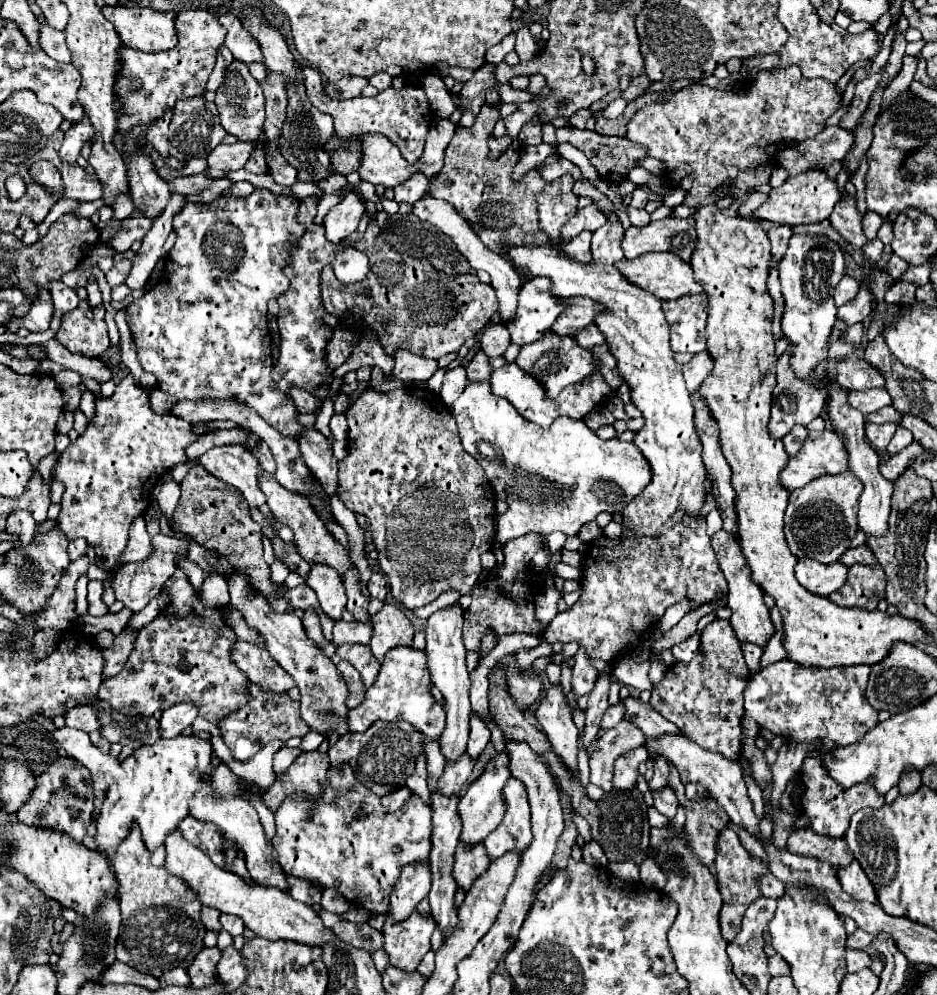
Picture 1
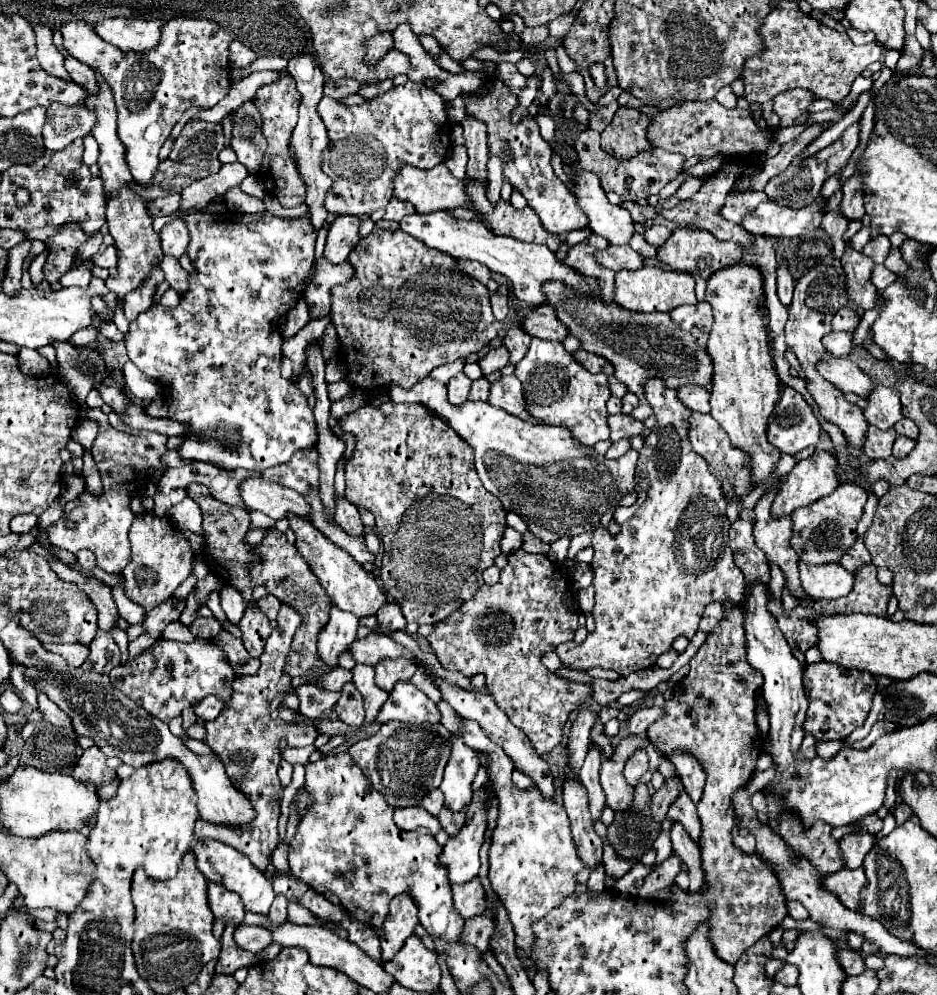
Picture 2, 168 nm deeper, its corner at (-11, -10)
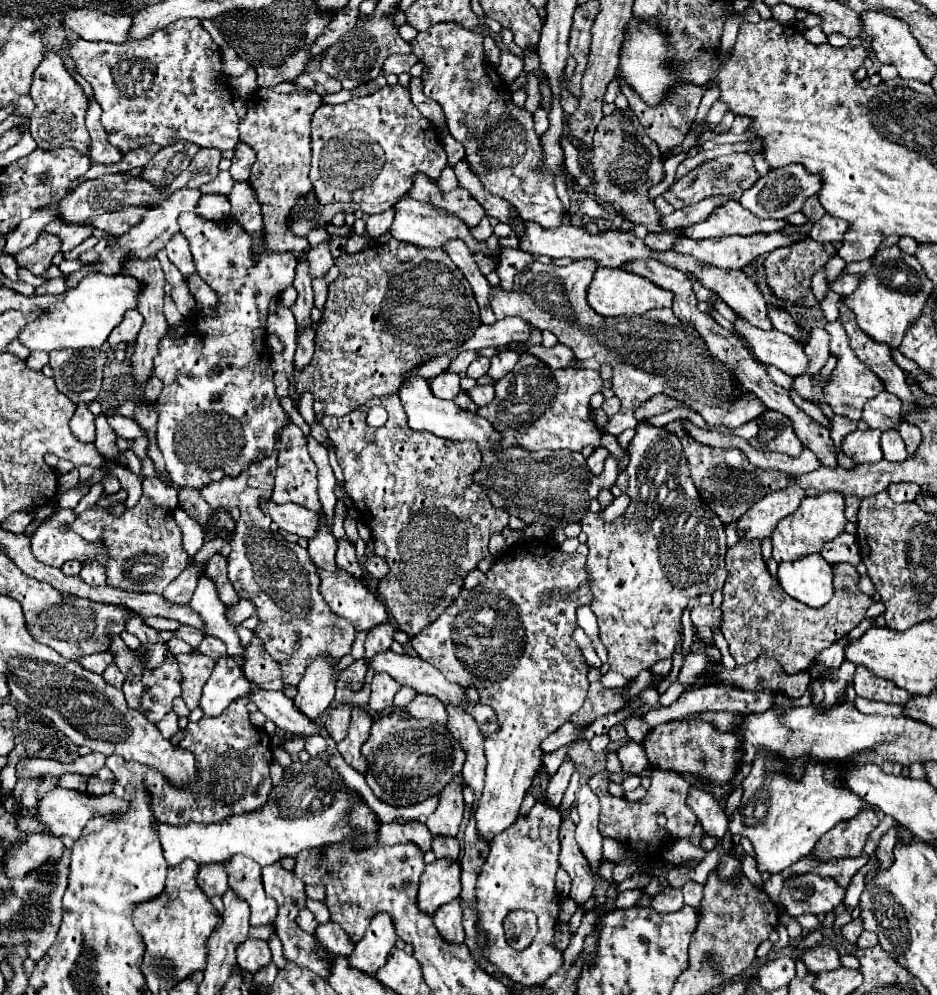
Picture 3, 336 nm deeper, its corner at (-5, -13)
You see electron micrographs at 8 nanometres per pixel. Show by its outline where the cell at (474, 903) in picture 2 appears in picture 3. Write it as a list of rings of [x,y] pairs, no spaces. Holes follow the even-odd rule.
[[[455,898],[455,902],[449,902],[447,906],[441,906],[433,920],[435,920],[435,928],[439,930],[439,936],[449,942],[449,944],[461,944],[465,938],[463,926],[461,926],[461,906],[459,906],[459,898]]]

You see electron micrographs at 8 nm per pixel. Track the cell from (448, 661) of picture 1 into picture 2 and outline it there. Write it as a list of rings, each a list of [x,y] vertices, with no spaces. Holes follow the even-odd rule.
[[[451,735],[451,757],[445,767],[445,777],[441,791],[445,795],[445,805],[453,811],[463,809],[471,801],[471,783],[479,769],[479,755],[457,735]]]

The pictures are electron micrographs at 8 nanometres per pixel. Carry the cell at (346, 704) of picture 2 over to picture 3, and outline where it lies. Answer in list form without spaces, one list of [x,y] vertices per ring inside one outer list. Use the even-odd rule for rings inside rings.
[[[341,704],[337,708],[329,710],[329,716],[323,718],[323,726],[329,732],[329,736],[339,744],[345,736],[347,736],[347,728],[349,728],[349,720],[351,720],[351,708]]]

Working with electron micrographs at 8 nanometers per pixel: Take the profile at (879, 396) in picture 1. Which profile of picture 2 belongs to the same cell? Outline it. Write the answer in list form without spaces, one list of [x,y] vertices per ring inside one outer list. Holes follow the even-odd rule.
[[[879,385],[867,399],[865,419],[869,425],[875,425],[877,429],[893,427],[899,419],[903,419],[899,393],[891,387]]]

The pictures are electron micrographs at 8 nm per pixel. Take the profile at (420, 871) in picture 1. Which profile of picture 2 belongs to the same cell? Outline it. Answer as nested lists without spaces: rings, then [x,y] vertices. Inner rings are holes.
[[[397,895],[389,905],[389,915],[383,923],[383,935],[381,935],[381,949],[383,949],[383,961],[393,959],[393,955],[403,947],[405,939],[413,933],[417,927],[417,903],[413,903],[411,895]]]

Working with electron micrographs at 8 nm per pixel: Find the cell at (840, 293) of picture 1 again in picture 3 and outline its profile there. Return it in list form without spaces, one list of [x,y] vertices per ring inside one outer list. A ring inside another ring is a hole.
[[[829,322],[825,324],[825,330],[831,334],[831,354],[837,358],[837,366],[833,370],[831,382],[823,388],[825,394],[825,402],[833,408],[835,414],[847,416],[851,420],[859,420],[863,414],[863,406],[867,400],[875,398],[879,392],[883,392],[883,384],[879,382],[879,376],[873,374],[873,370],[867,370],[867,366],[863,366],[863,362],[859,362],[859,358],[855,356],[855,352],[849,346],[849,338],[841,326],[841,322]]]

